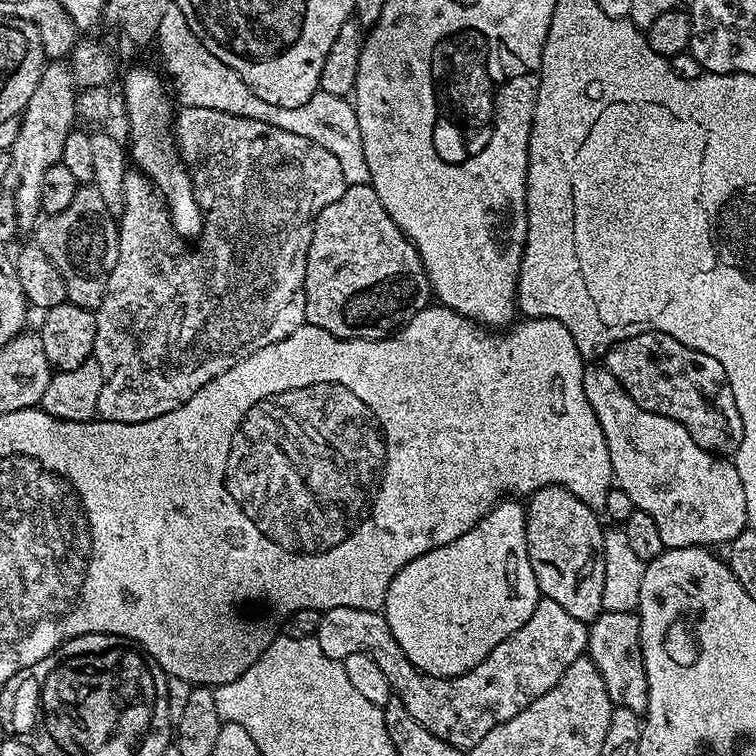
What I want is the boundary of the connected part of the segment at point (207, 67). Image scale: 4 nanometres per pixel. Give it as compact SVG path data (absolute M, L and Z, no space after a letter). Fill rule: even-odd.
M173 2L166 6L162 14L162 22L158 22L155 47L160 47L160 56L164 59L164 68L168 71L167 79L170 88L176 91L175 99L185 108L205 108L206 110L222 110L226 114L234 114L251 120L265 120L270 126L278 126L278 130L290 130L290 134L298 134L302 138L310 138L322 150L330 150L334 158L338 158L338 166L342 166L342 178L345 185L366 184L370 181L370 166L366 166L366 150L362 150L362 134L358 130L356 109L351 99L338 94L326 94L316 91L306 98L302 106L287 108L286 106L270 106L222 62L222 58L214 58L210 50L206 50L203 42L190 30L182 10Z

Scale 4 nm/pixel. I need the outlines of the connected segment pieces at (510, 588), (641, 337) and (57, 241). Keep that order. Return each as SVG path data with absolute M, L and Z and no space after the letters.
M505 498L499 501L495 508L489 508L487 514L481 516L474 527L466 530L466 534L454 538L454 542L450 542L446 546L438 546L434 550L414 558L414 562L402 566L402 570L398 570L394 582L390 582L390 590L384 599L382 614L390 626L390 634L394 634L398 646L402 646L402 654L406 654L406 658L410 658L410 662L419 672L425 672L431 676L446 678L447 680L452 676L466 674L474 666L481 664L490 654L490 650L494 650L494 646L498 646L498 642L510 638L510 634L514 634L514 630L521 628L530 618L530 614L534 614L536 604L542 599L542 595L527 554L527 514L525 509L525 505L516 498Z
M640 332L637 336L631 336L612 345L602 357L604 367L618 378L618 382L642 406L642 410L650 410L654 414L662 414L682 426L707 452L717 453L725 458L731 457L738 450L738 446L744 437L742 430L742 418L738 414L738 406L734 402L734 394L730 390L730 382L722 362L718 358L710 358L710 354L702 354L693 348L682 346L674 338L670 338L661 332Z
M91 186L77 187L70 206L53 216L44 216L35 225L34 243L58 266L67 303L97 309L106 294L106 282L118 262L118 224L106 210L102 194Z

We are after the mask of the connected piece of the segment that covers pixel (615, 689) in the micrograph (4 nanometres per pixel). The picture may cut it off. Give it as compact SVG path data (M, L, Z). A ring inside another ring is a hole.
M602 611L588 624L586 655L598 666L602 682L606 682L606 694L618 708L643 714L648 708L648 679L640 645L640 617L636 612Z

